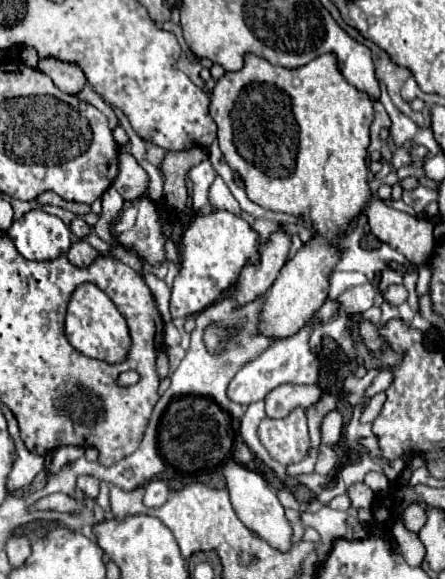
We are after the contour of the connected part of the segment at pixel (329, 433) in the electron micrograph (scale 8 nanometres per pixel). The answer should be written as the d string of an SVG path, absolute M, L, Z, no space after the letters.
M333 410L322 421L322 443L328 447L336 447L340 439L342 439L342 415Z

